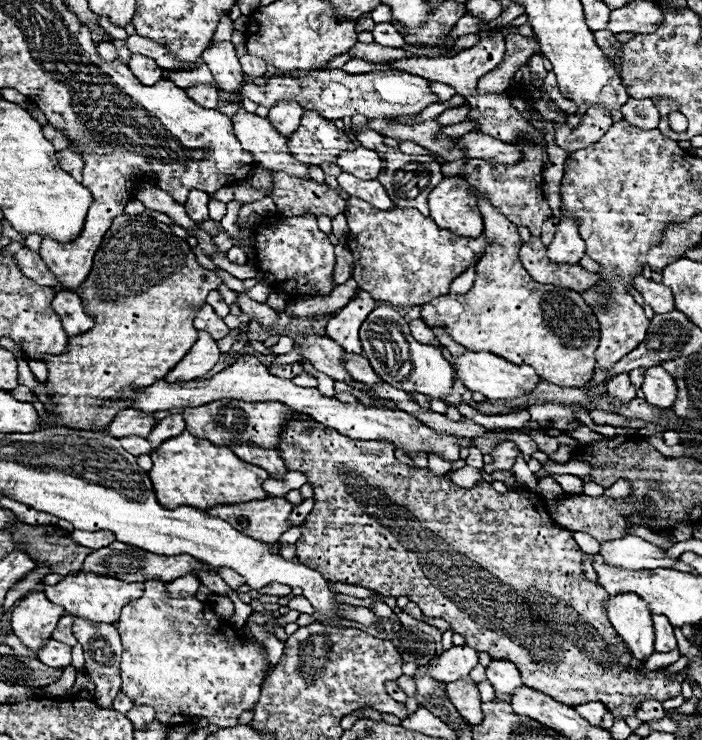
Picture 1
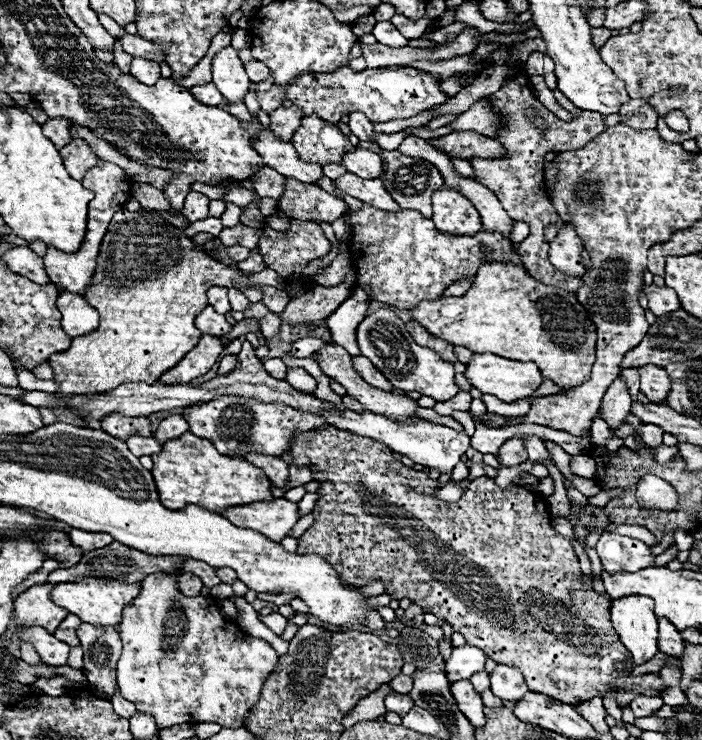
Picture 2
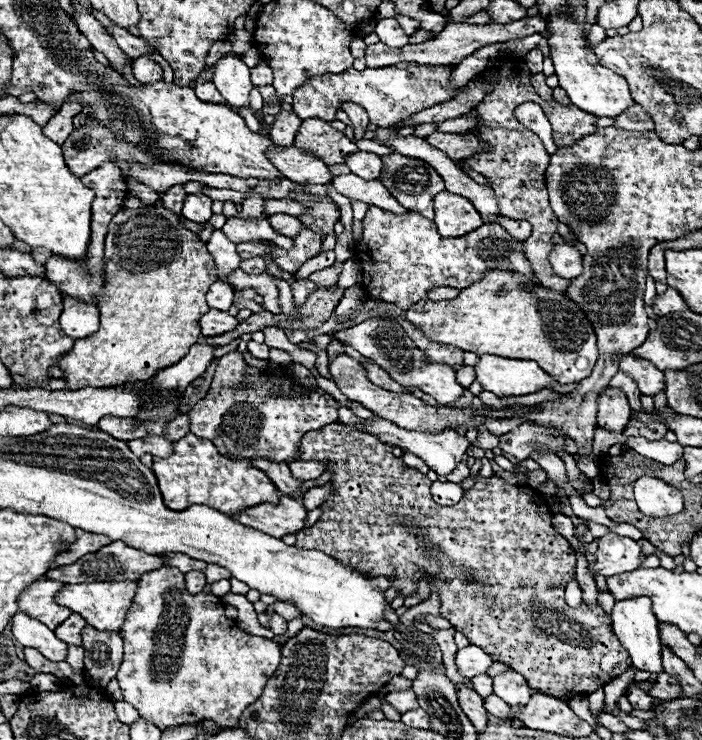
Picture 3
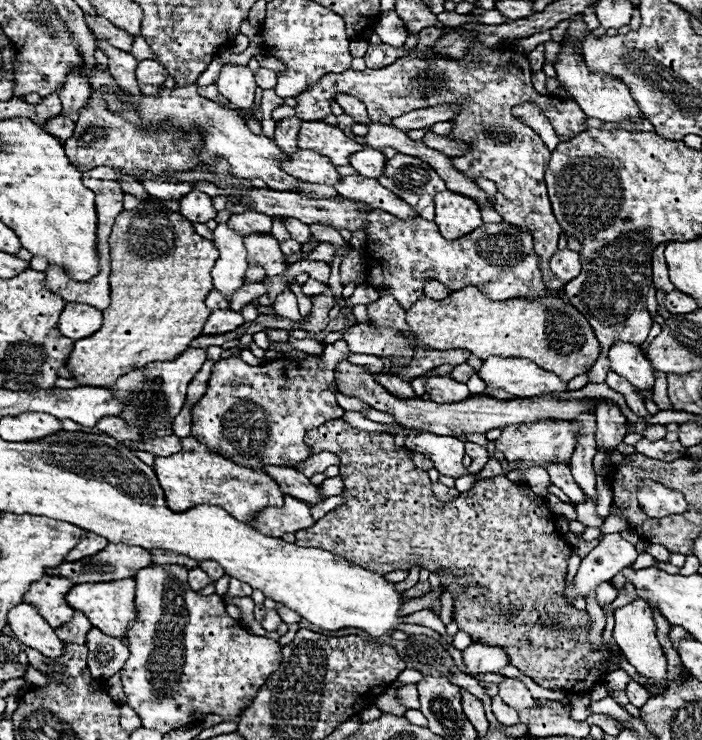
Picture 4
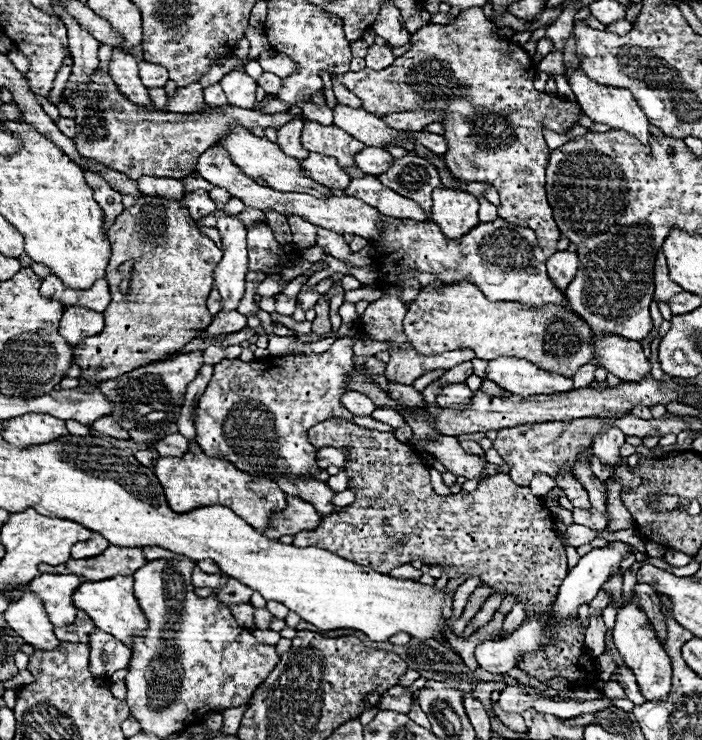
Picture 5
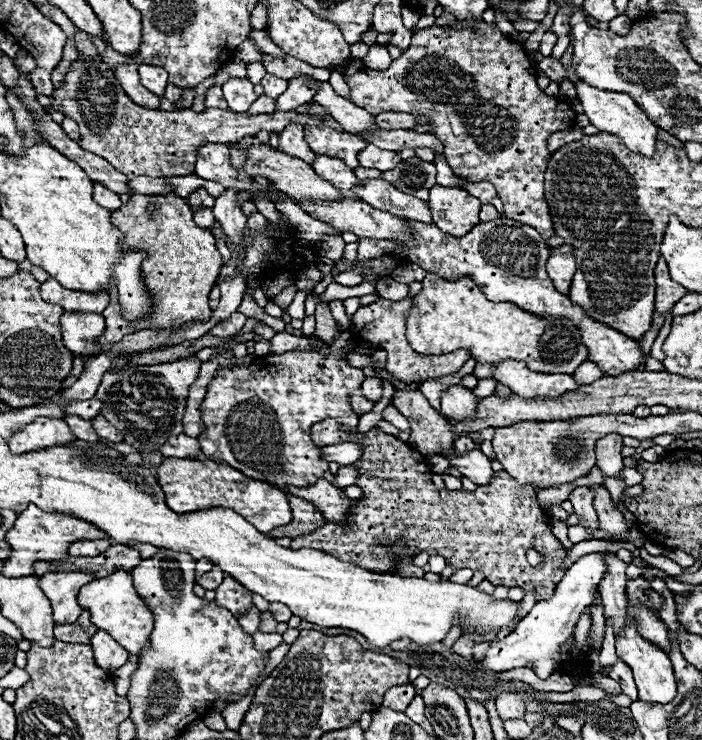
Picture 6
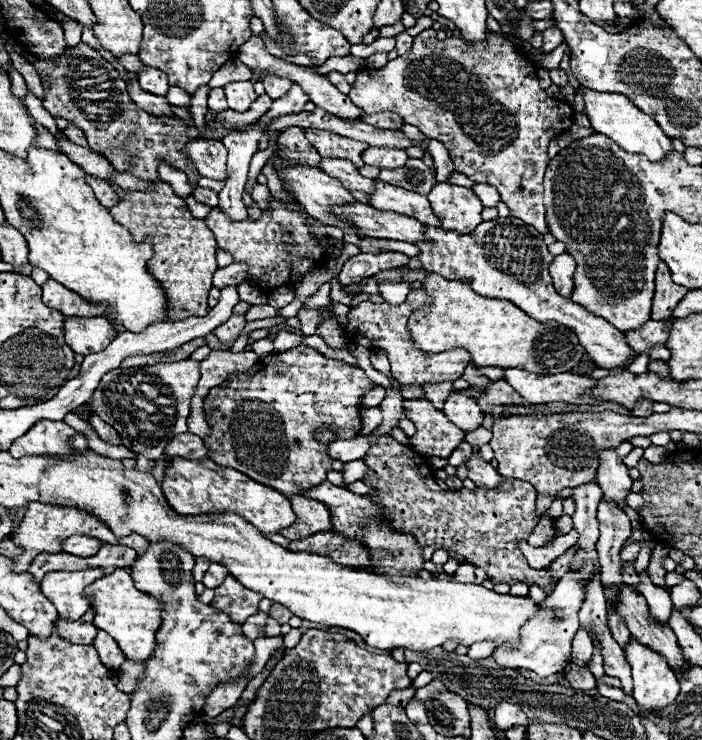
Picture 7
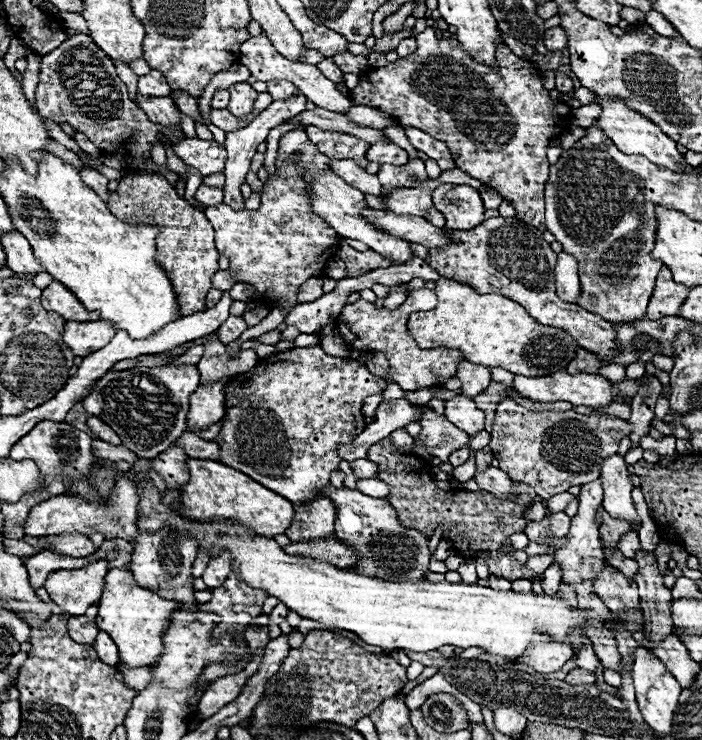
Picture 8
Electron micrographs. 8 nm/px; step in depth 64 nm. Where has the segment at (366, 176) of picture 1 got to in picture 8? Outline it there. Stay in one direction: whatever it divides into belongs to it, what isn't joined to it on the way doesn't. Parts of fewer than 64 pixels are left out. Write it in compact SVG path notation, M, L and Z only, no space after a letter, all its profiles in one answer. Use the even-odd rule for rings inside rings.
M378 142L372 144L370 150L366 152L368 162L378 162L378 164L392 164L392 166L404 166L408 162L406 150L392 142Z

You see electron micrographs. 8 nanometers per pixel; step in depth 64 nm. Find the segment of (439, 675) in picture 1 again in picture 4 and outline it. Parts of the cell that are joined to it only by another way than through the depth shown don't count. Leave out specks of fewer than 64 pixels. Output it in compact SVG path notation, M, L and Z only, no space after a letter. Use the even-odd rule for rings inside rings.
M474 642L466 650L462 650L462 662L468 674L486 674L508 666L508 656L502 648Z

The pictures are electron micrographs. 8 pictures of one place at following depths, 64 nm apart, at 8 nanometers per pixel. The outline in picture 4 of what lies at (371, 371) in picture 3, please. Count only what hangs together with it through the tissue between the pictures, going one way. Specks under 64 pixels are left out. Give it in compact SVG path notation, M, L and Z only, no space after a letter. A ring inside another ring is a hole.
M378 372L378 374L374 374L374 380L380 384L380 386L384 386L390 394L396 394L398 398L414 398L416 394L414 394L414 390L412 390L412 386L410 386L410 382L404 382L404 380L400 380L400 378L394 378L392 374L388 374L388 372Z

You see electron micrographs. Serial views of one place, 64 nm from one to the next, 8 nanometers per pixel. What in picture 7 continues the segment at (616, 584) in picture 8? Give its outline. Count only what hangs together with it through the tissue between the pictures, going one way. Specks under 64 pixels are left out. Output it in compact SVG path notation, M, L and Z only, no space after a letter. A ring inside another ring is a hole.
M622 584L616 610L626 620L628 630L632 632L632 636L636 636L638 642L642 642L642 644L650 646L652 650L656 650L658 654L666 656L666 660L670 662L670 668L678 676L680 676L680 672L684 672L684 670L680 670L684 656L676 642L674 632L670 630L668 624L660 624L648 614L648 606L638 592L634 592L630 586Z

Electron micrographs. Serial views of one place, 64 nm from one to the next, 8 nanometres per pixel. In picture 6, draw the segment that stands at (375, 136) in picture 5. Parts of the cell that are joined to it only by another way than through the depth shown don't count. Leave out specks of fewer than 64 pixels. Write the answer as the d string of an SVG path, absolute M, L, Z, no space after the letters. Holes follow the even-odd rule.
M322 82L320 84L320 90L316 92L316 98L314 98L316 104L324 106L330 110L330 116L340 122L340 126L352 134L362 134L364 130L366 132L372 132L372 130L380 130L380 126L376 124L374 116L370 112L366 112L364 108L352 104L350 100L338 96L330 84Z

